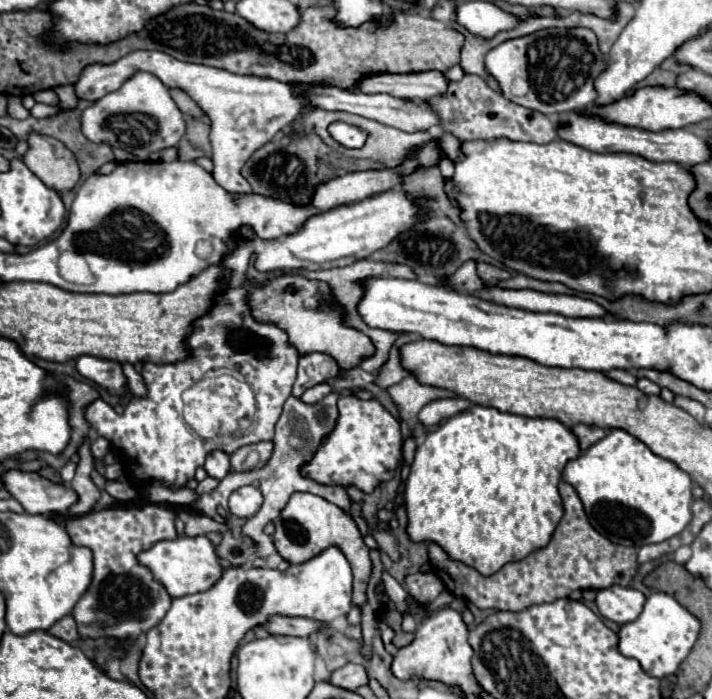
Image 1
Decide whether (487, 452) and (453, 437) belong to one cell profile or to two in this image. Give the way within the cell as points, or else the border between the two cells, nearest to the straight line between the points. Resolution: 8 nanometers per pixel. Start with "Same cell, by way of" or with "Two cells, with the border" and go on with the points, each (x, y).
Same cell, by way of (474, 440), (457, 447), (451, 447)

